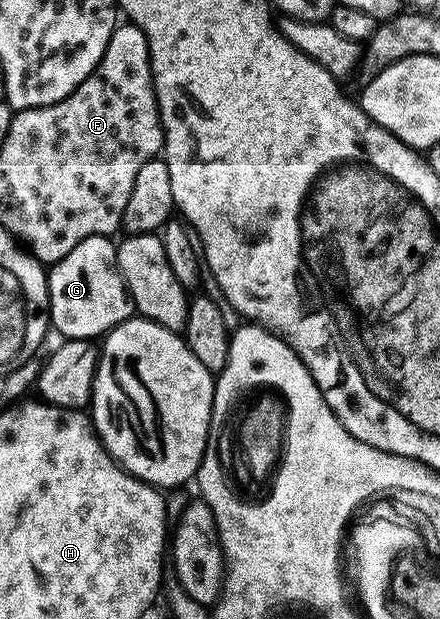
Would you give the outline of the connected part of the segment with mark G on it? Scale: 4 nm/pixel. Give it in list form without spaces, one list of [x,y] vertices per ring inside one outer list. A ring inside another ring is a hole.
[[[102,234],[89,236],[81,240],[69,256],[50,267],[47,276],[47,294],[51,298],[49,322],[63,333],[64,339],[95,340],[132,317],[133,303],[115,264],[116,243],[111,241]]]

